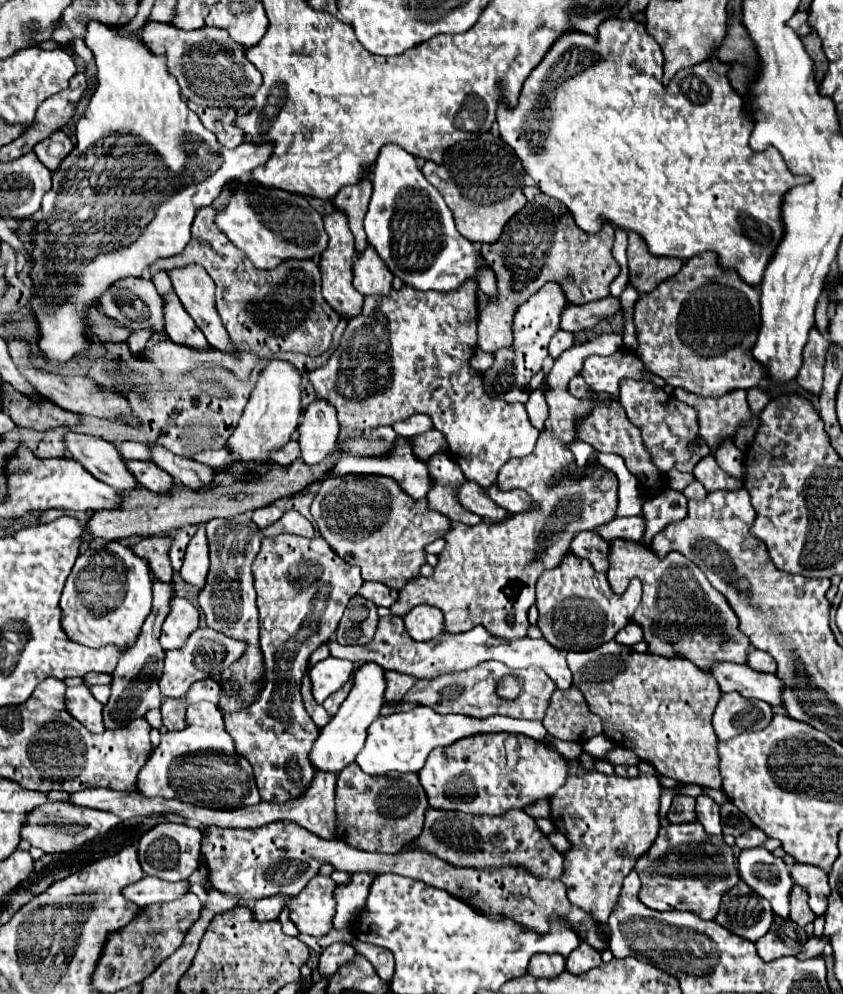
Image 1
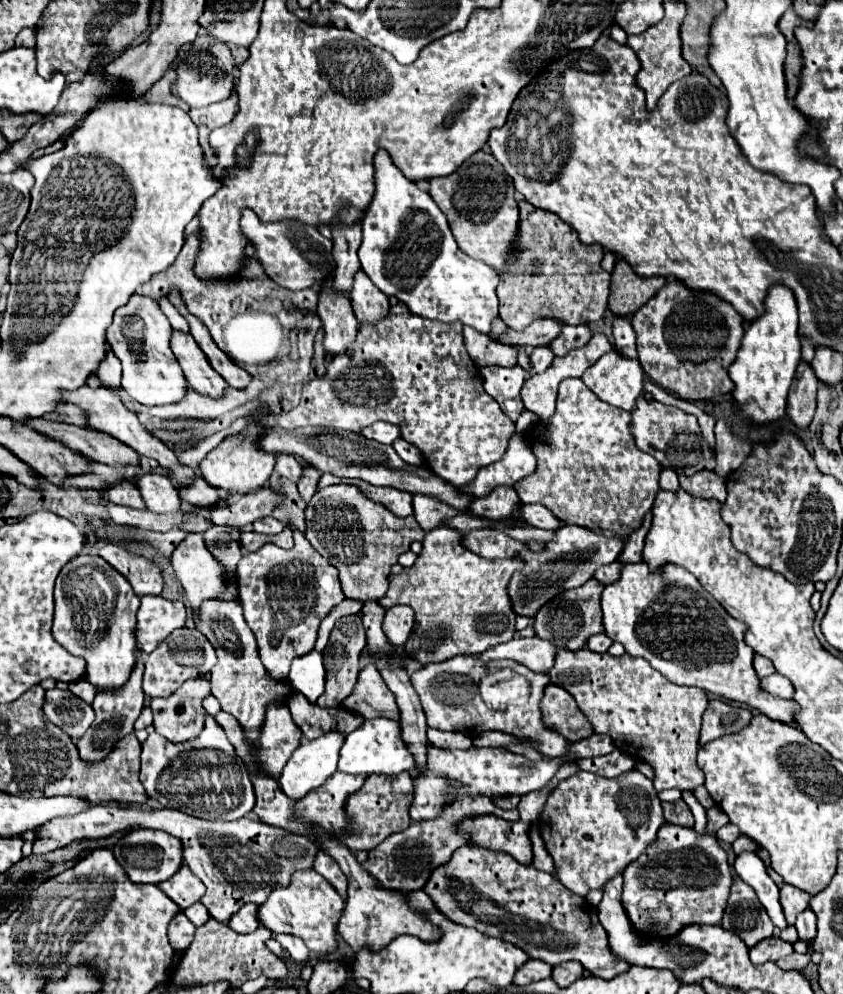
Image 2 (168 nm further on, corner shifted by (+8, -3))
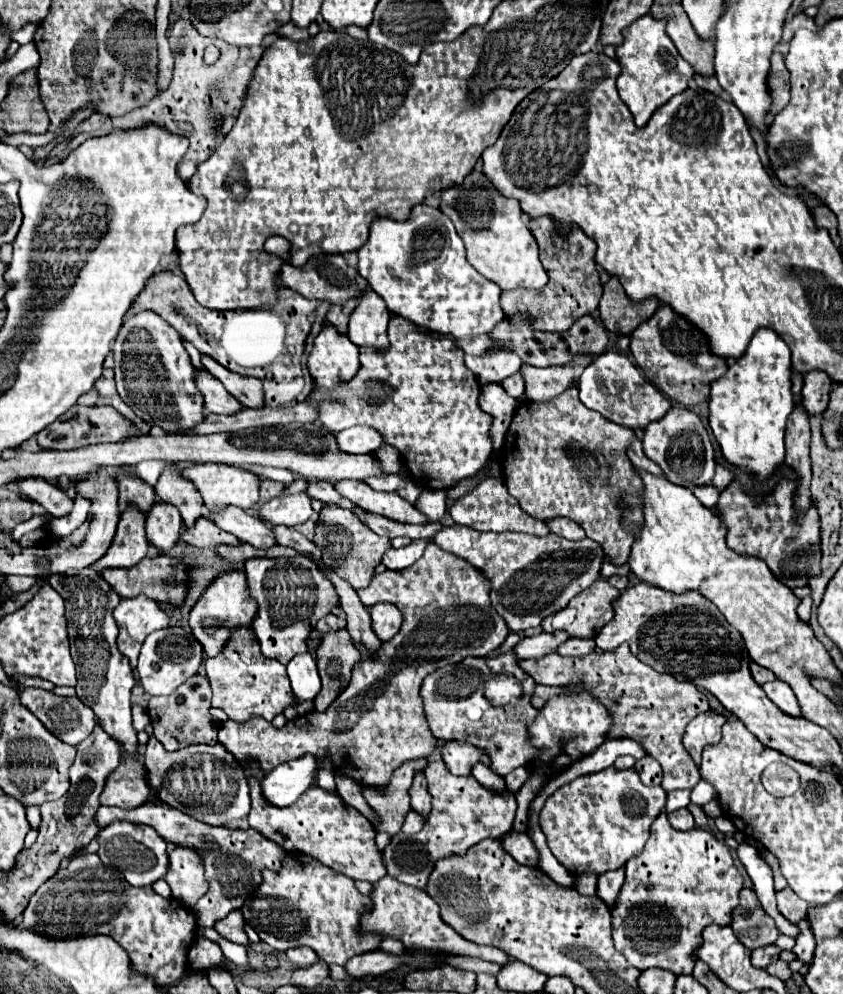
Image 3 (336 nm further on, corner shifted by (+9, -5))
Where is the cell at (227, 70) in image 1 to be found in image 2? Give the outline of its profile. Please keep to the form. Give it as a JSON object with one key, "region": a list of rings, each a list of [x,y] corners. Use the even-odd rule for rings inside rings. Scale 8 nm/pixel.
{"region":[[[198,37],[194,43],[186,43],[180,49],[178,81],[182,83],[182,87],[174,85],[174,95],[178,95],[190,107],[206,107],[216,101],[222,101],[234,89],[232,67],[234,67],[234,59],[230,59],[230,49],[224,43],[220,43],[214,37]],[[216,71],[220,75],[216,75]],[[206,77],[212,77],[212,79],[206,79]]]}

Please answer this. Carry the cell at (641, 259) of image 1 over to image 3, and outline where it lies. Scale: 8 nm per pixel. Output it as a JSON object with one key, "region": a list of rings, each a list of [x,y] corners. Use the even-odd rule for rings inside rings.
{"region":[[[611,277],[605,283],[603,299],[599,303],[599,313],[603,325],[617,335],[631,335],[631,331],[645,319],[649,319],[659,307],[657,297],[649,297],[643,301],[631,301],[625,295],[623,285],[617,277]]]}

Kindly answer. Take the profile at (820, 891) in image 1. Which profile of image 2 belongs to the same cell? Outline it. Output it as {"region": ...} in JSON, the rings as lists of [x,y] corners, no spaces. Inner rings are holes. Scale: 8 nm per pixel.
{"region":[[[810,909],[802,911],[798,917],[796,917],[796,923],[794,923],[796,931],[798,931],[798,939],[800,941],[806,941],[806,943],[812,943],[814,935],[816,935],[816,917]]]}

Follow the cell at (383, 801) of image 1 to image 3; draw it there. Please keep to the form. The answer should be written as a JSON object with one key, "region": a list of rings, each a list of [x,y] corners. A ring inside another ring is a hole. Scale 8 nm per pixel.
{"region":[[[427,759],[405,761],[399,769],[393,771],[391,781],[385,787],[363,785],[363,797],[377,815],[377,831],[387,835],[395,835],[401,831],[405,815],[411,811],[409,787],[413,783],[413,773],[417,769],[423,769],[425,765]]]}

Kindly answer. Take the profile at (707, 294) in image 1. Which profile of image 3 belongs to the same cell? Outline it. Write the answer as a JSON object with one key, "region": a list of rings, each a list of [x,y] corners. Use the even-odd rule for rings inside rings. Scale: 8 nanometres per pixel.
{"region":[[[661,303],[649,321],[643,321],[631,333],[631,353],[645,377],[657,385],[669,399],[693,407],[709,399],[711,383],[727,371],[727,359],[711,351],[709,339],[683,315],[677,315],[667,303]]]}

